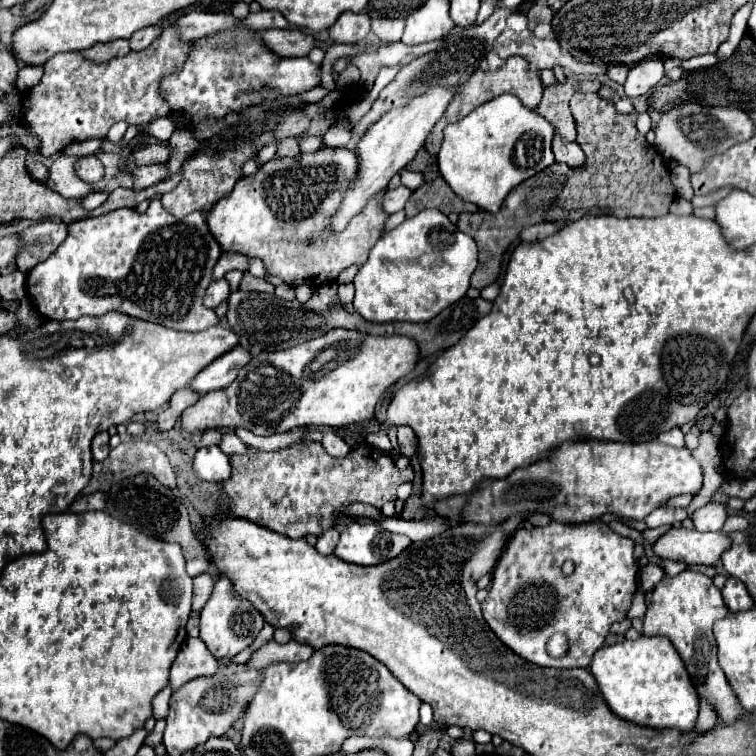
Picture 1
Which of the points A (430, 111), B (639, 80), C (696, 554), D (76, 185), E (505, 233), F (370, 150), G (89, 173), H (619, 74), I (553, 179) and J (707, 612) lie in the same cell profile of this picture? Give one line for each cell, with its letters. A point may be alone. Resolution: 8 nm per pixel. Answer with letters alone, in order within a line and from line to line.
A F
B
C
D
E I
G
H
J

